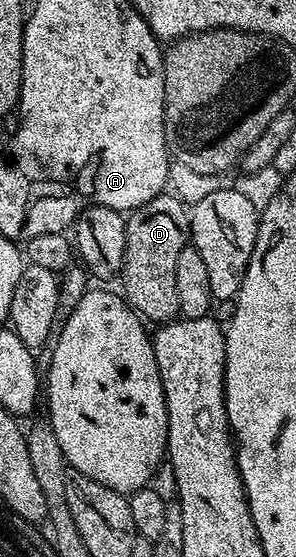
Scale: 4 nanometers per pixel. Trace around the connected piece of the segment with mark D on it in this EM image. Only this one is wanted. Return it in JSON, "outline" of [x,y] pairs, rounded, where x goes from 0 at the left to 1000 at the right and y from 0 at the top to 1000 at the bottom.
{"outline":[[[554,346],[527,350],[473,375],[436,379],[426,391],[426,443],[405,494],[405,508],[412,506],[405,521],[439,551],[497,580],[557,582],[605,569],[595,539],[595,467],[608,452],[635,440],[639,424],[642,386],[635,377],[622,372],[605,373],[601,364],[571,359]]]}

